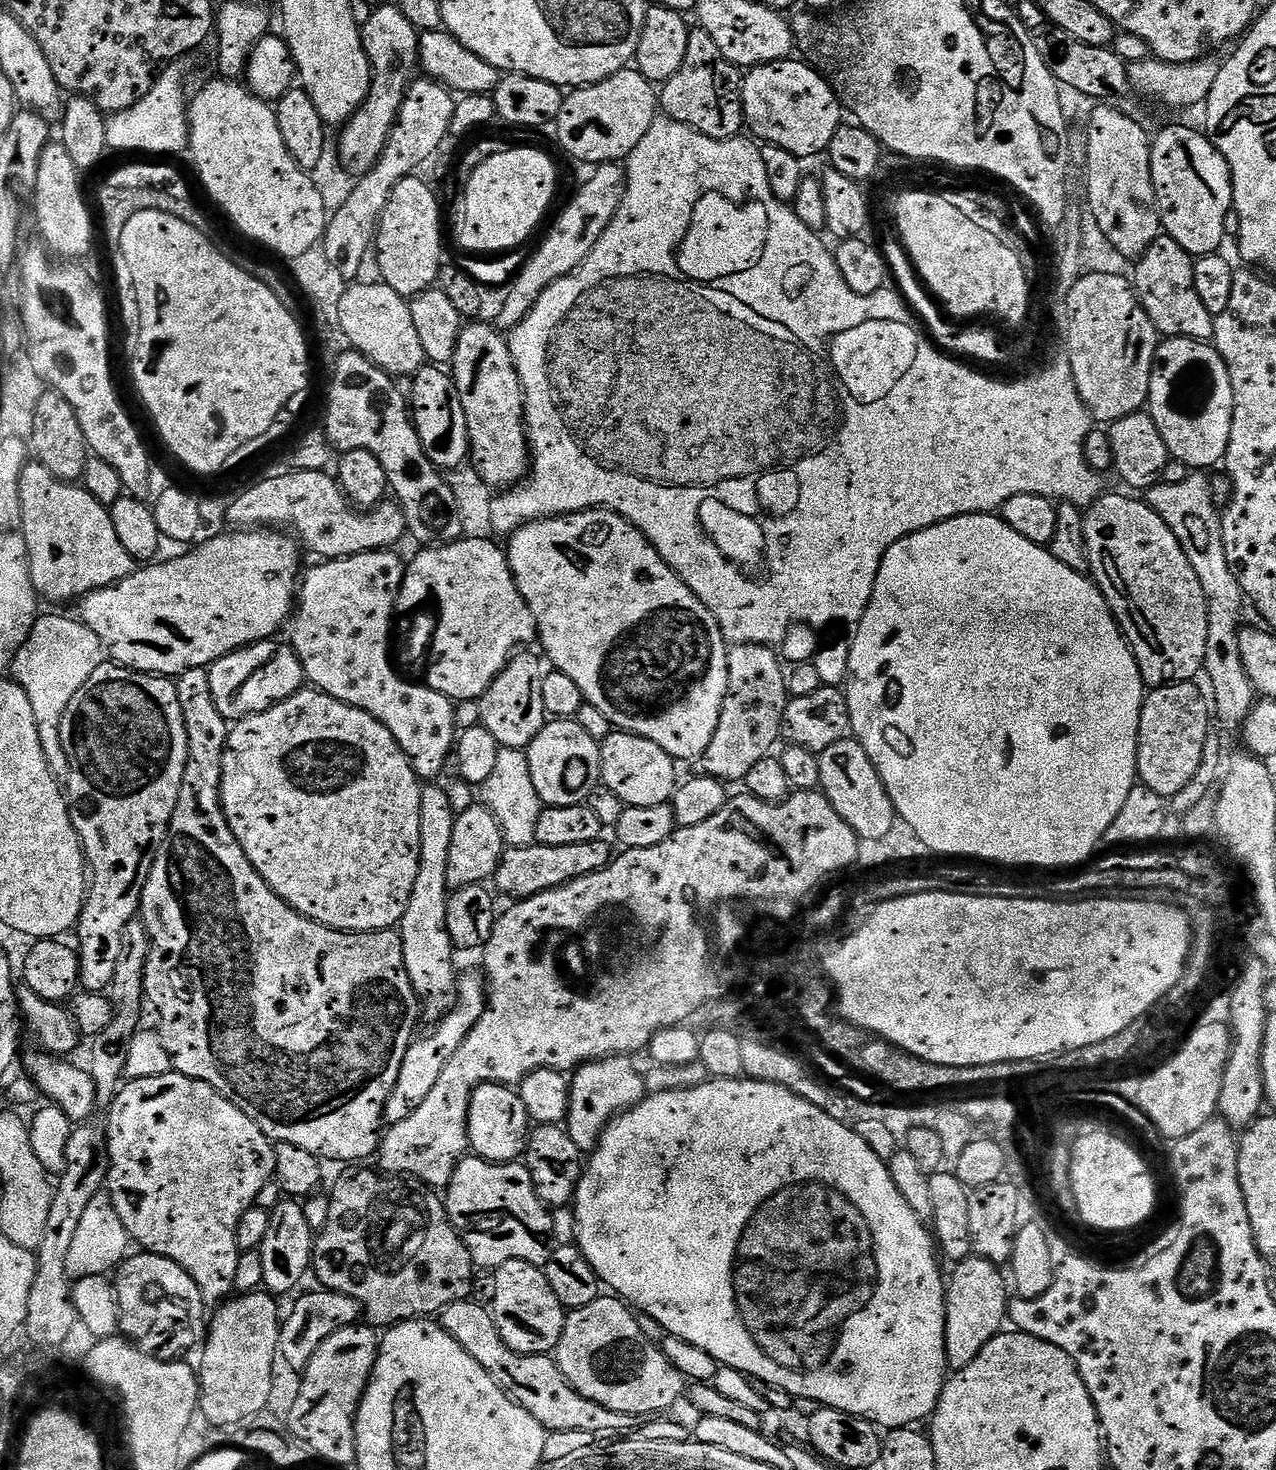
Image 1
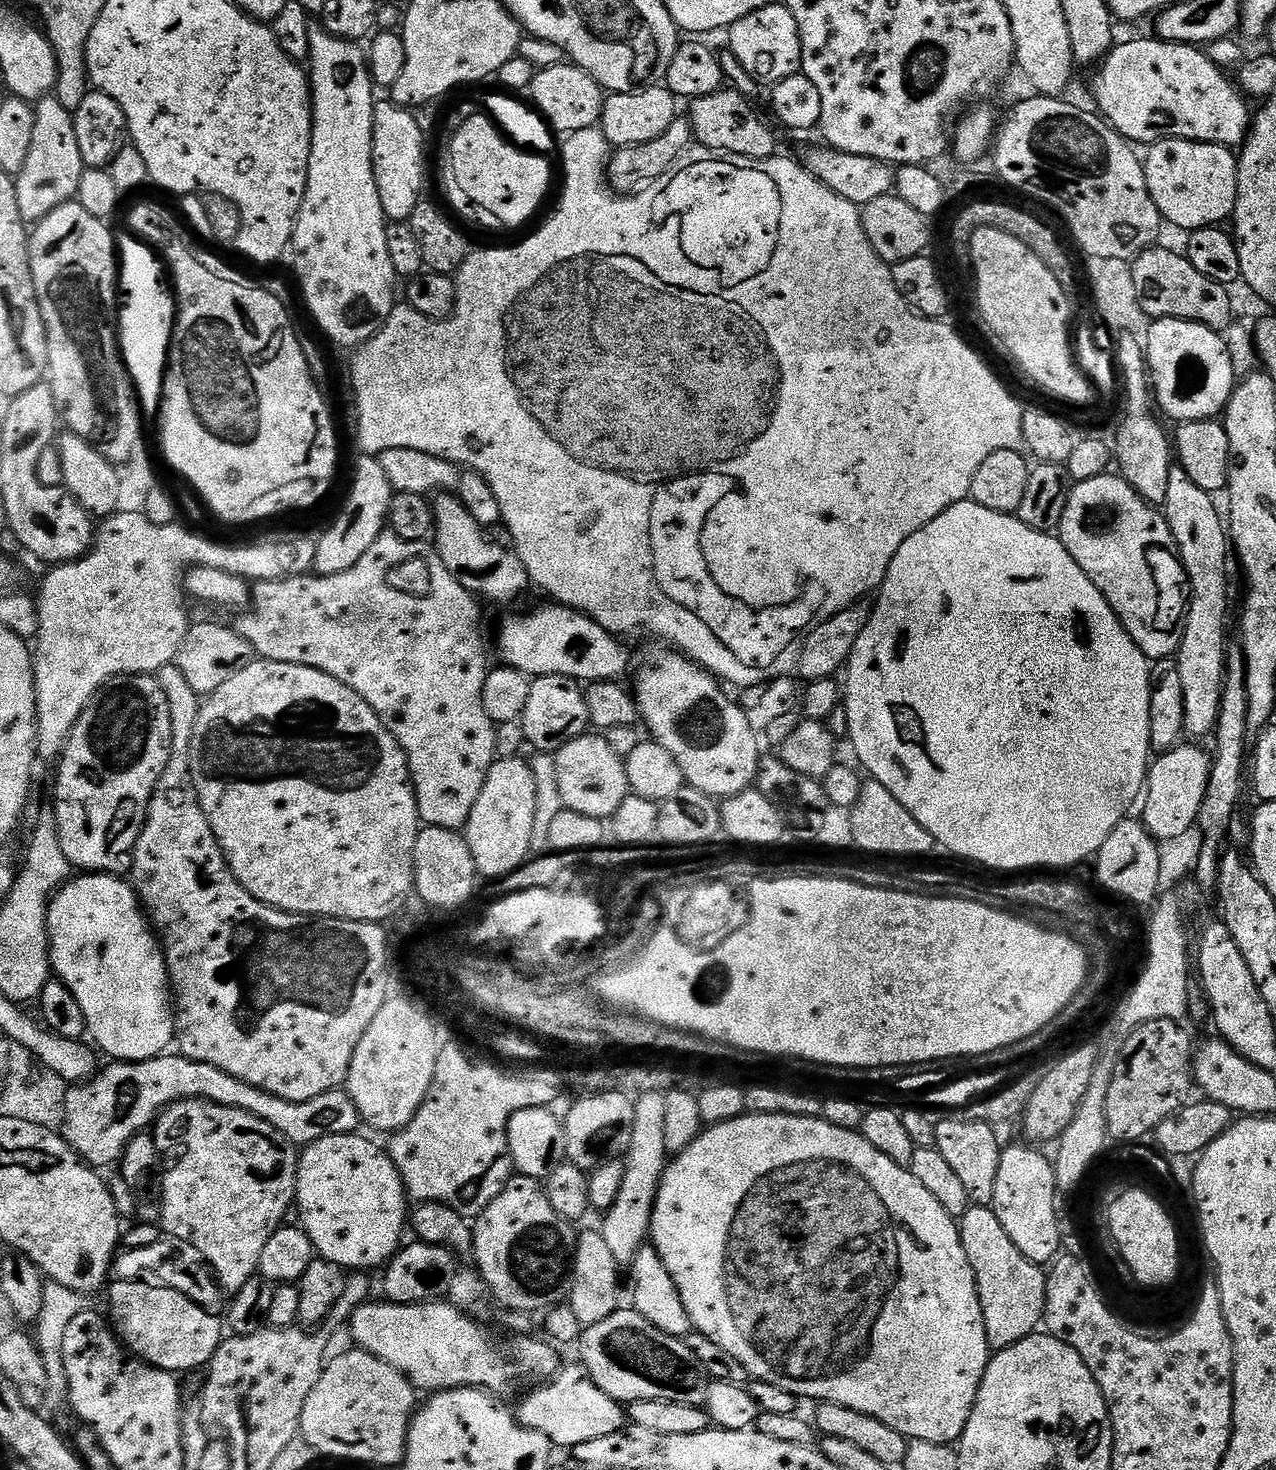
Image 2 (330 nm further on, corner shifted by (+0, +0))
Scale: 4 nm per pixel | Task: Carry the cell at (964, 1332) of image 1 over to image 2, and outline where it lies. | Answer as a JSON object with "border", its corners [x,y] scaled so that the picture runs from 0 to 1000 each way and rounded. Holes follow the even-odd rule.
{"border":[[[759,820],[751,832],[754,848],[757,850],[757,856],[760,856],[760,864],[763,864],[763,872],[770,886],[774,916],[783,918],[795,916],[795,913],[810,908],[816,903],[821,871],[819,863],[807,859],[807,856],[792,845],[788,836],[785,831],[782,831],[777,821]]]}

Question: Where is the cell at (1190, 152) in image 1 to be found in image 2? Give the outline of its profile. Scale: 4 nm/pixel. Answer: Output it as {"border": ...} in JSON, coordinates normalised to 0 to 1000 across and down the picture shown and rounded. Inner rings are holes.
{"border":[[[908,95],[899,101],[900,109],[896,110],[898,127],[904,140],[908,140],[910,148],[922,155],[928,155],[929,159],[937,158],[939,155],[958,153],[959,149],[965,148],[969,143],[969,130],[970,118],[969,107],[966,101],[958,101],[957,98],[943,98],[938,95]]]}

